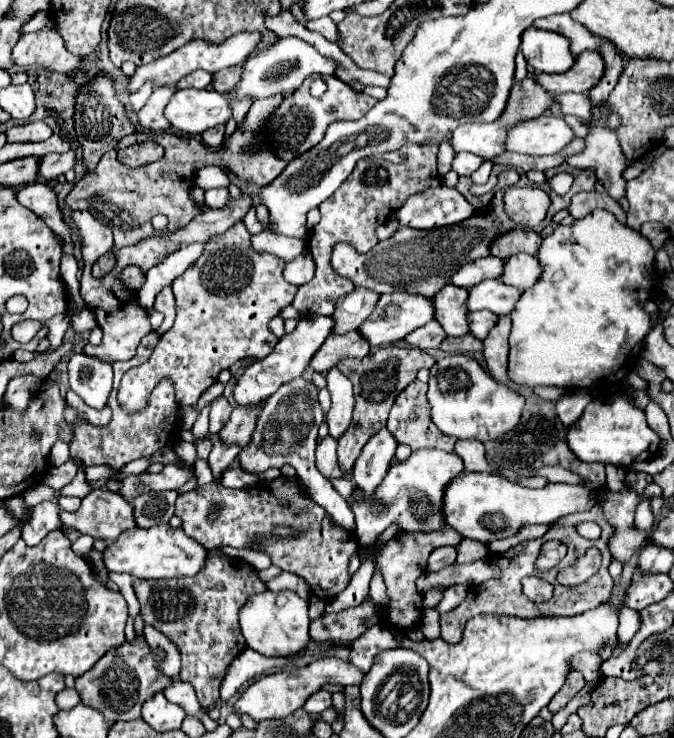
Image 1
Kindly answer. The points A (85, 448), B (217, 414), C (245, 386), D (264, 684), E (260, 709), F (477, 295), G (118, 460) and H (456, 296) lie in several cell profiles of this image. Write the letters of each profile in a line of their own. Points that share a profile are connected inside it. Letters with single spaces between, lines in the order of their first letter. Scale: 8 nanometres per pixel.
A G
B
C
D E
F
H

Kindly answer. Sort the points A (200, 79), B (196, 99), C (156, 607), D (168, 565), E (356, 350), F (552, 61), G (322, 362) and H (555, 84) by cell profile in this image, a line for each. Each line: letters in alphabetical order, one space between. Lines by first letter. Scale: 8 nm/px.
A
B
C
D
E G
F
H

